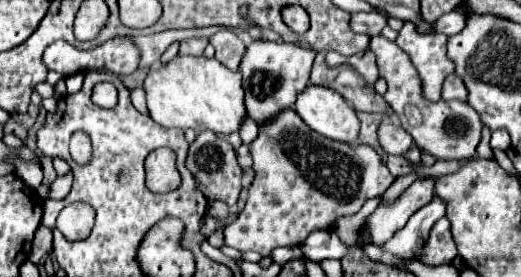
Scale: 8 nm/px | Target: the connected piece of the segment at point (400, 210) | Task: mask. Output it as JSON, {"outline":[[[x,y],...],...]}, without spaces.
{"outline":[[[420,177],[396,201],[380,205],[364,223],[364,229],[370,231],[374,245],[382,245],[382,241],[388,241],[418,209],[422,209],[422,205],[430,203],[432,197],[434,177]]]}

